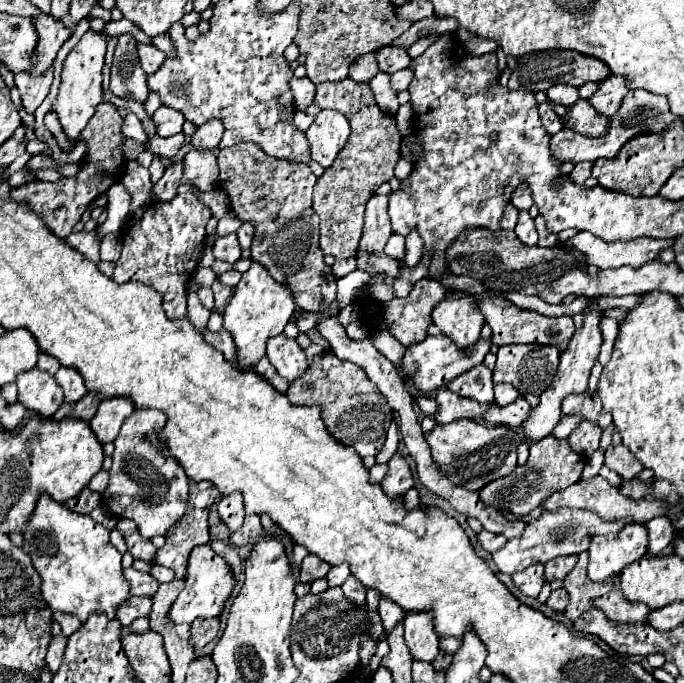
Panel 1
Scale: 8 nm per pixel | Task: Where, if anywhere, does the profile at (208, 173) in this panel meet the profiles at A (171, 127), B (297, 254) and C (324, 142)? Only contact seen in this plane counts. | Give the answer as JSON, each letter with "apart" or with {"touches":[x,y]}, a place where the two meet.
{"A":"apart","B":{"touches":[218,171]},"C":"apart"}

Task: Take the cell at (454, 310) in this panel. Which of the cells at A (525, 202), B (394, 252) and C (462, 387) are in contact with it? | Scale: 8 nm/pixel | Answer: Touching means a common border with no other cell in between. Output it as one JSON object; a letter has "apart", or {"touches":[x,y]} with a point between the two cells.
{"A":"apart","B":"apart","C":"apart"}

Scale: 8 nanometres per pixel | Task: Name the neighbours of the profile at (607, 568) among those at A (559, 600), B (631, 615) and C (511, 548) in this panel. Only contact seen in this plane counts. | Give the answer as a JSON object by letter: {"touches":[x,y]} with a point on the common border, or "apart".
{"A":"apart","B":{"touches":[590,577]},"C":{"touches":[607,533]}}

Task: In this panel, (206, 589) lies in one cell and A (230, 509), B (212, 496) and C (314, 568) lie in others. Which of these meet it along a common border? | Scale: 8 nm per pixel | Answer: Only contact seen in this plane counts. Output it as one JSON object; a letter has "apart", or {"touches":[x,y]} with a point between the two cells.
{"A":"apart","B":{"touches":[191,552]},"C":"apart"}

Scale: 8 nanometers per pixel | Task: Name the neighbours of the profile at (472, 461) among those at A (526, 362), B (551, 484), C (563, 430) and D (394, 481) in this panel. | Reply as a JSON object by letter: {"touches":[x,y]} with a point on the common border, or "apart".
{"A":"apart","B":{"touches":[498,479]},"C":"apart","D":"apart"}

